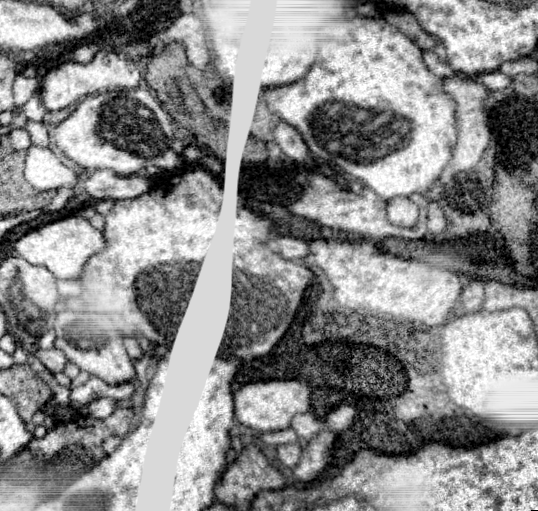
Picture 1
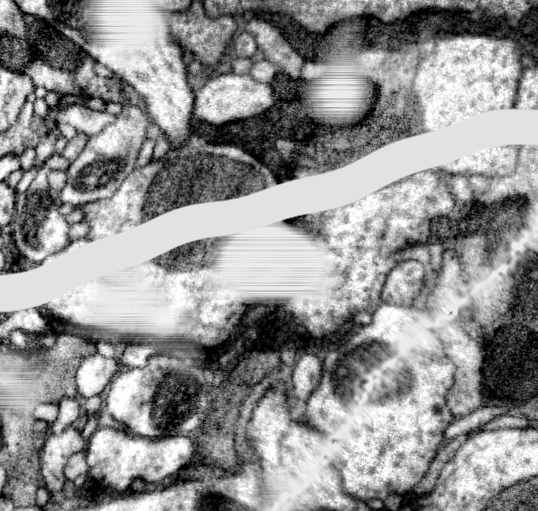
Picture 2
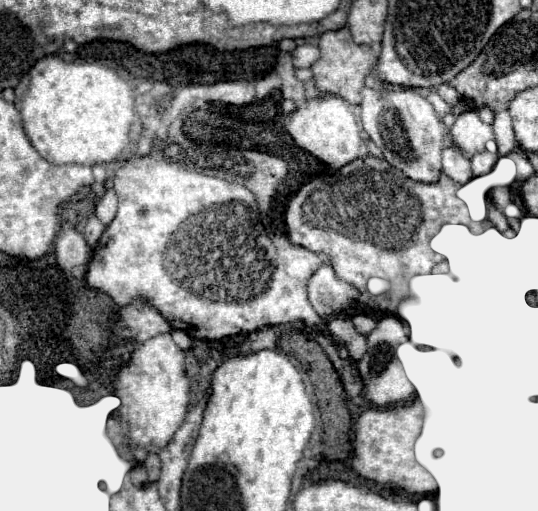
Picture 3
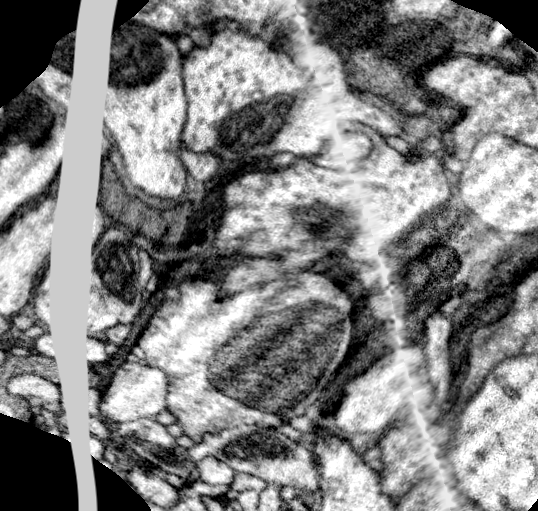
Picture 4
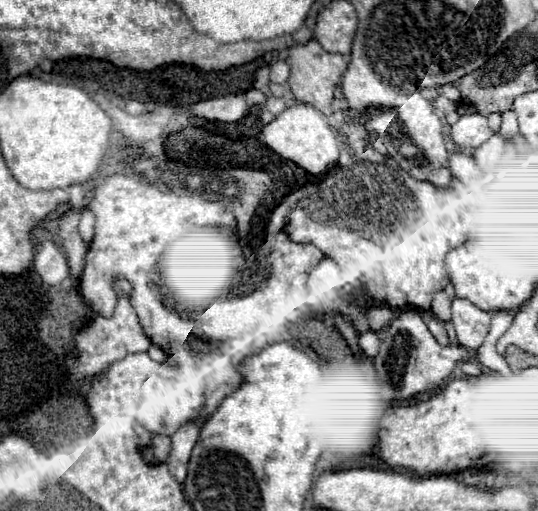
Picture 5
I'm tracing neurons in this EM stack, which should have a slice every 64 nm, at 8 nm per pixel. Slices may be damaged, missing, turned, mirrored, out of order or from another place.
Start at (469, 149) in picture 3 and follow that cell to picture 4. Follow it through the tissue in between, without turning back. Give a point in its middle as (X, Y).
(269, 504)

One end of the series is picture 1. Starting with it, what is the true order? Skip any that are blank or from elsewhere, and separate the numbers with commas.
1, 2, 4, 5, 3

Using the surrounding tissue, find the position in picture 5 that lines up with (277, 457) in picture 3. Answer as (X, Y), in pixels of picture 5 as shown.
(296, 447)

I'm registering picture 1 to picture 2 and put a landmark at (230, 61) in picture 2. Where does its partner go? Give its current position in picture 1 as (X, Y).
(269, 441)

